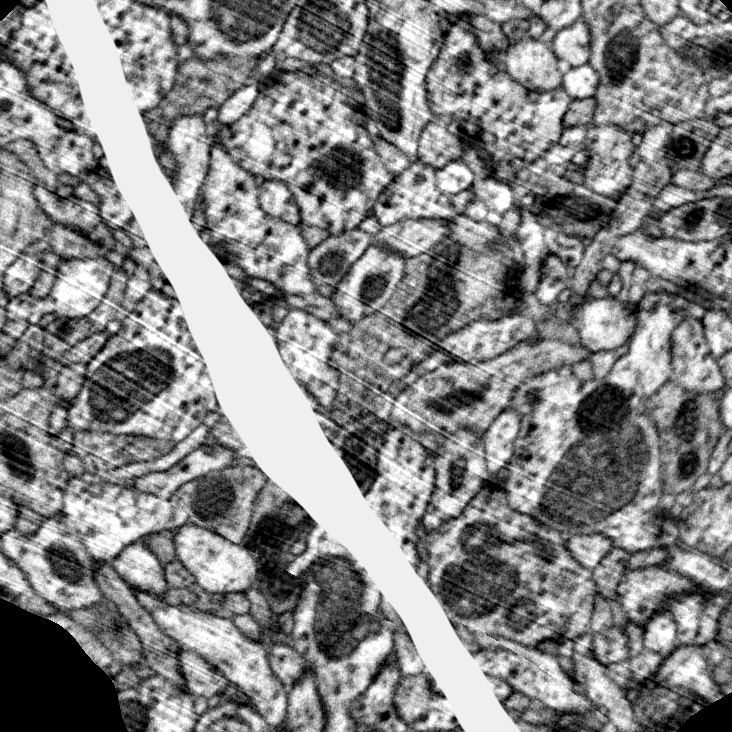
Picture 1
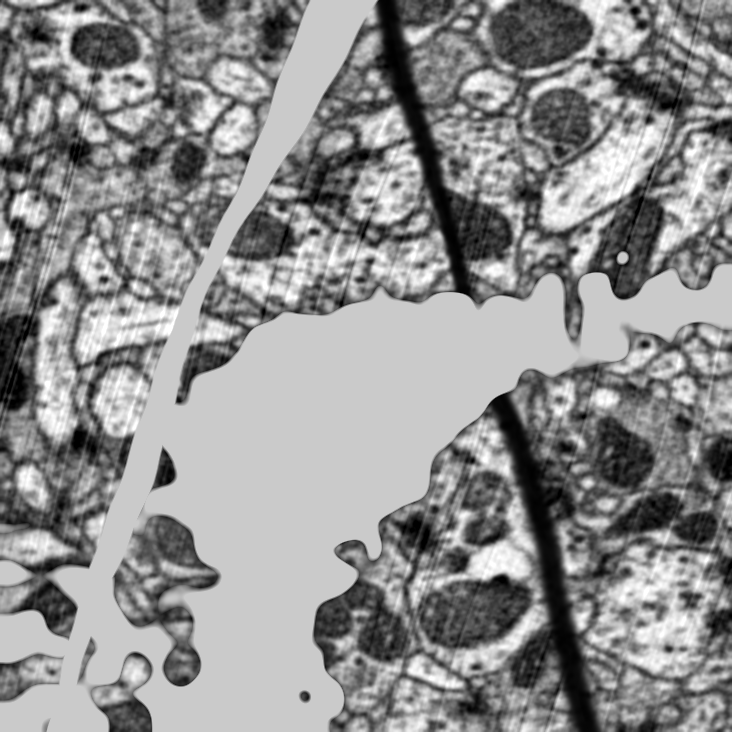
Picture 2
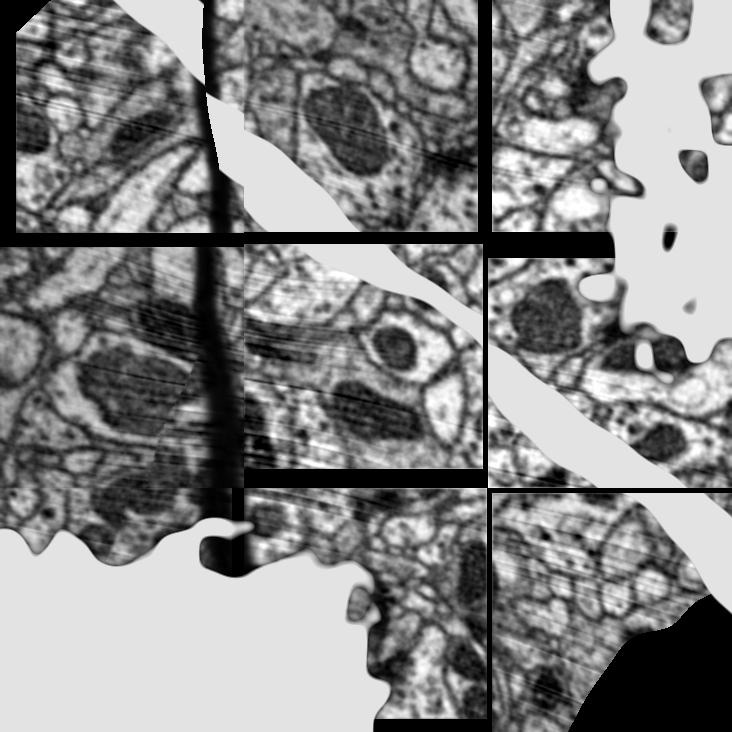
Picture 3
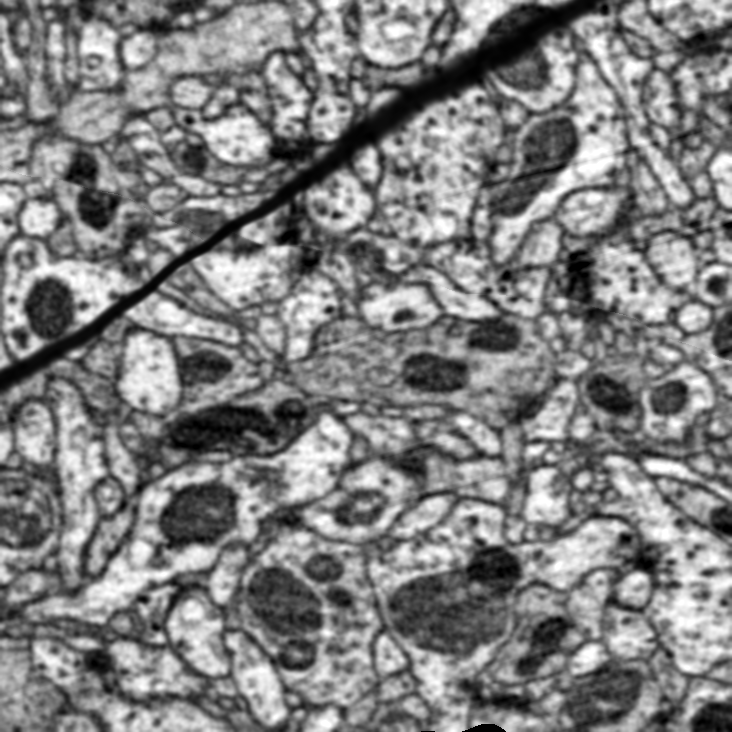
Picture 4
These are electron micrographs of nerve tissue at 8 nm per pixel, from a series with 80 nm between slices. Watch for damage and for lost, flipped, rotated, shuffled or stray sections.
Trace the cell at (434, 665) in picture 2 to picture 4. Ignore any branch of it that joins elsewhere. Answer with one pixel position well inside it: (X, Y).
(389, 658)

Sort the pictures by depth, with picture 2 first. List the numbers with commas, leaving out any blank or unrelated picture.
2, 3, 1, 4

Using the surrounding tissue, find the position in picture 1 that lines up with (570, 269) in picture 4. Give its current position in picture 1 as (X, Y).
(470, 135)

